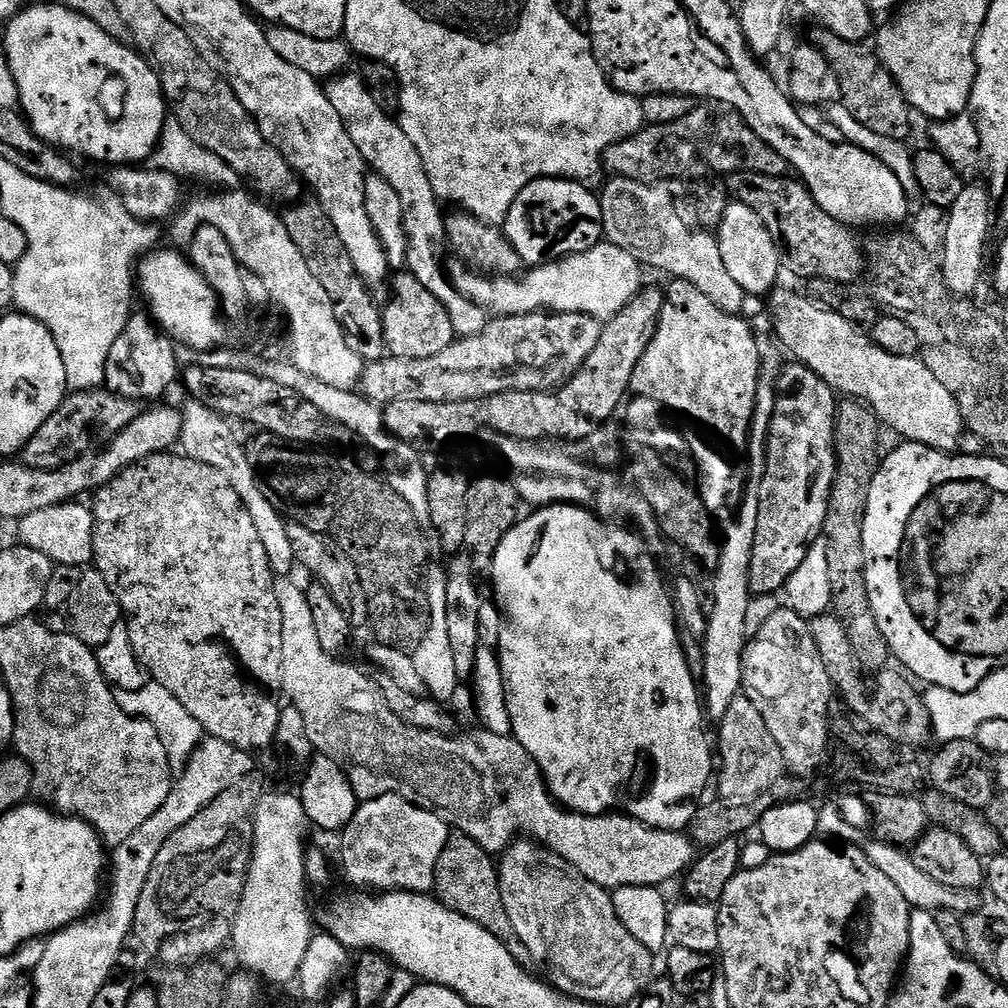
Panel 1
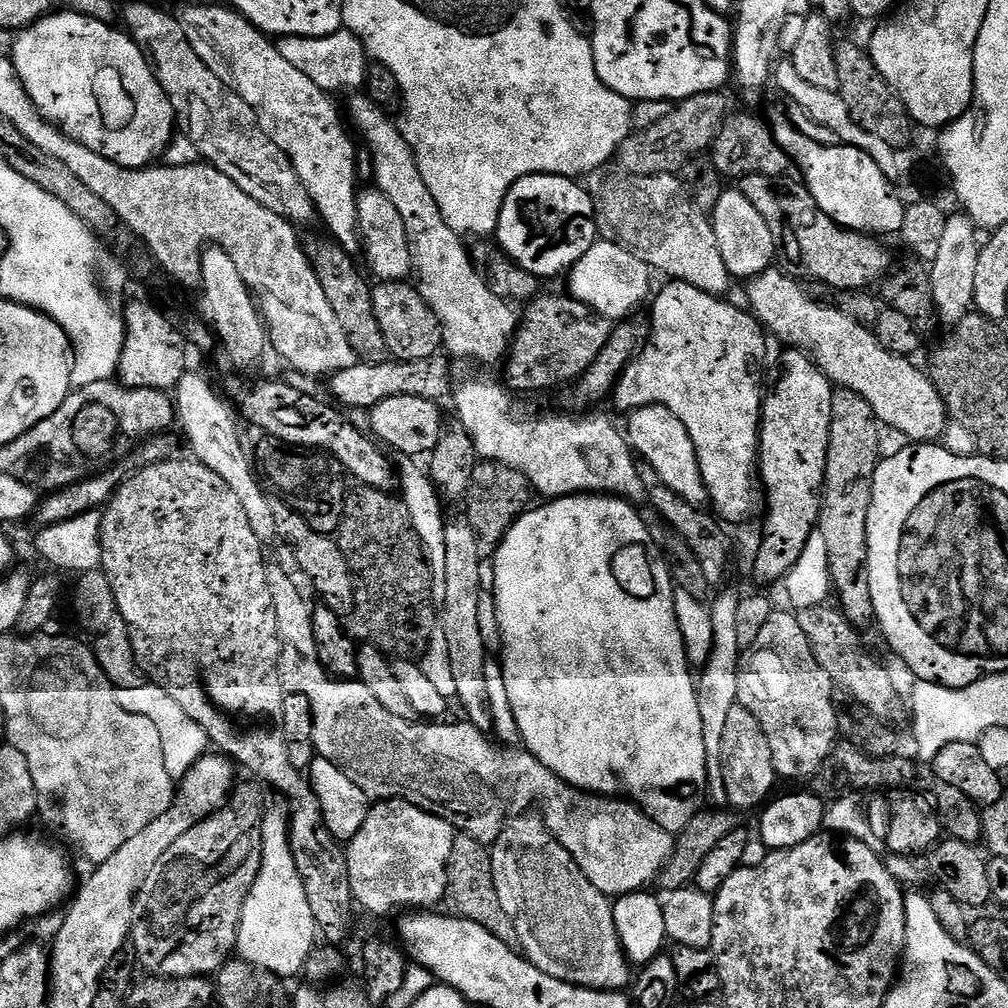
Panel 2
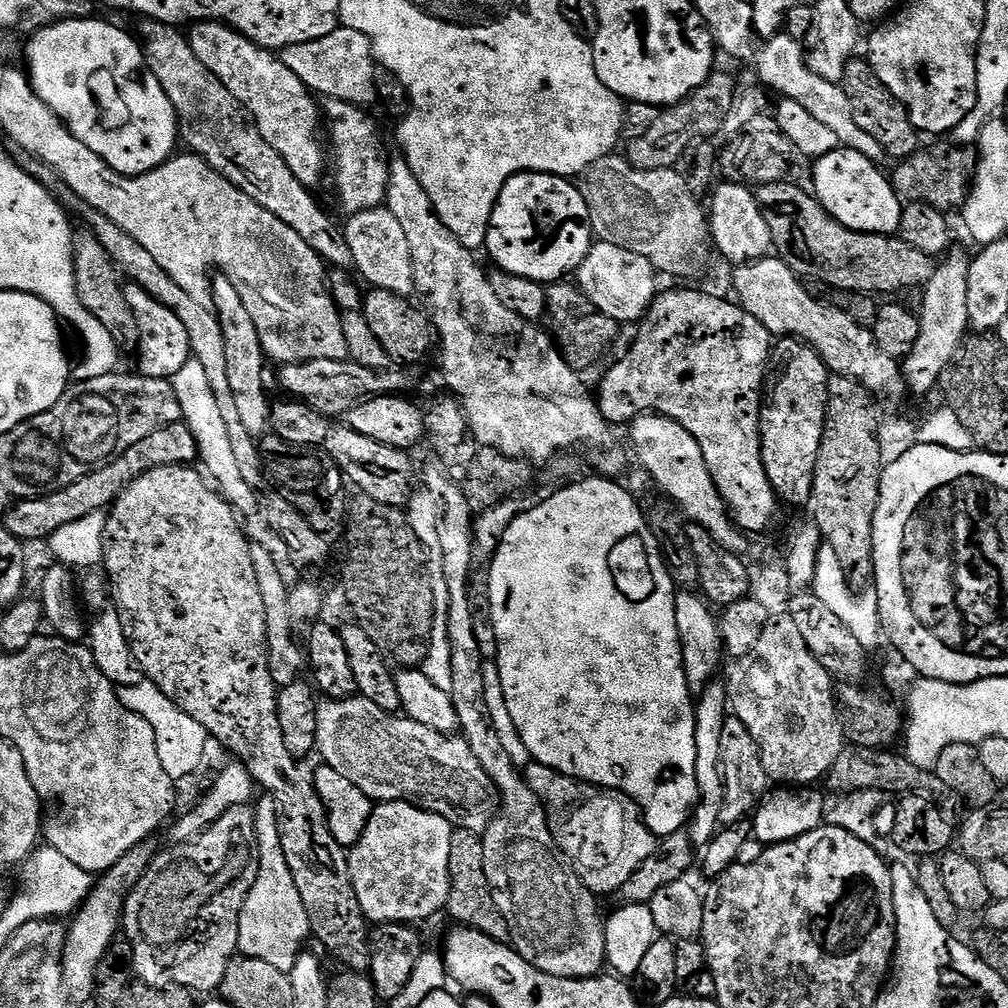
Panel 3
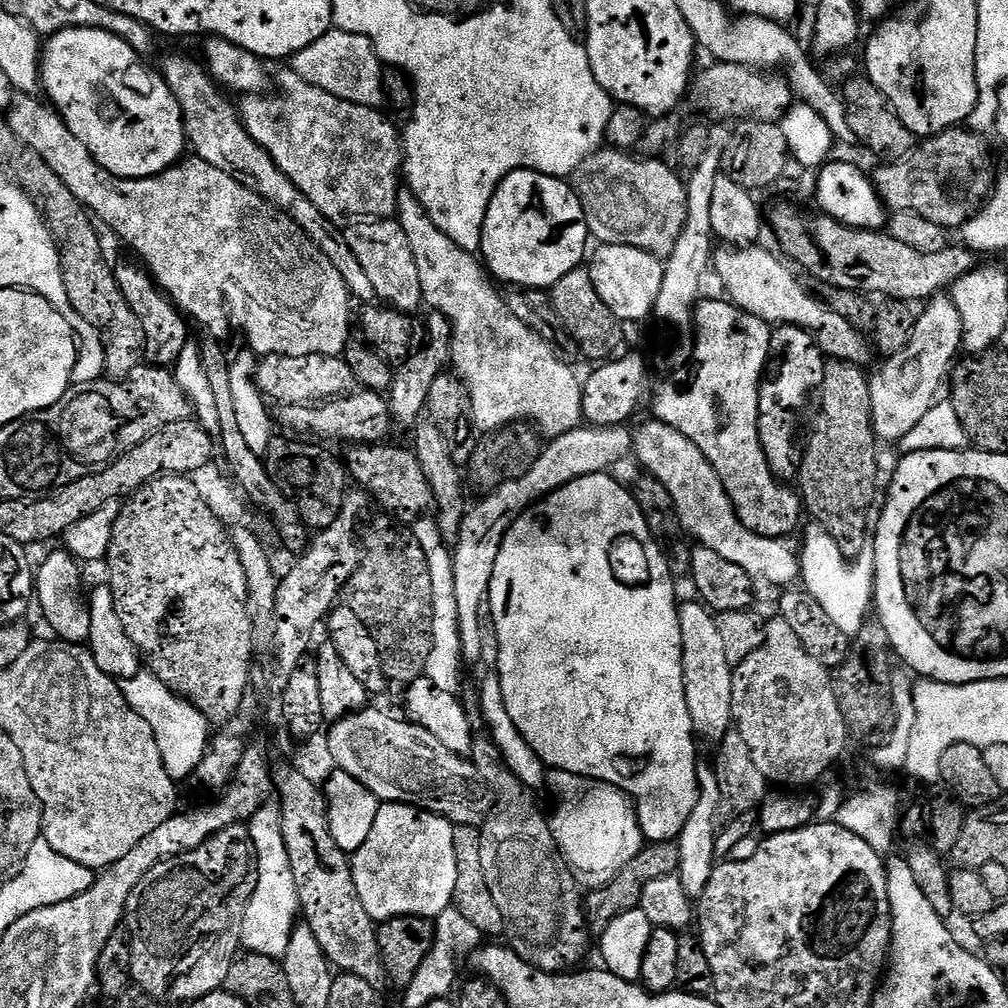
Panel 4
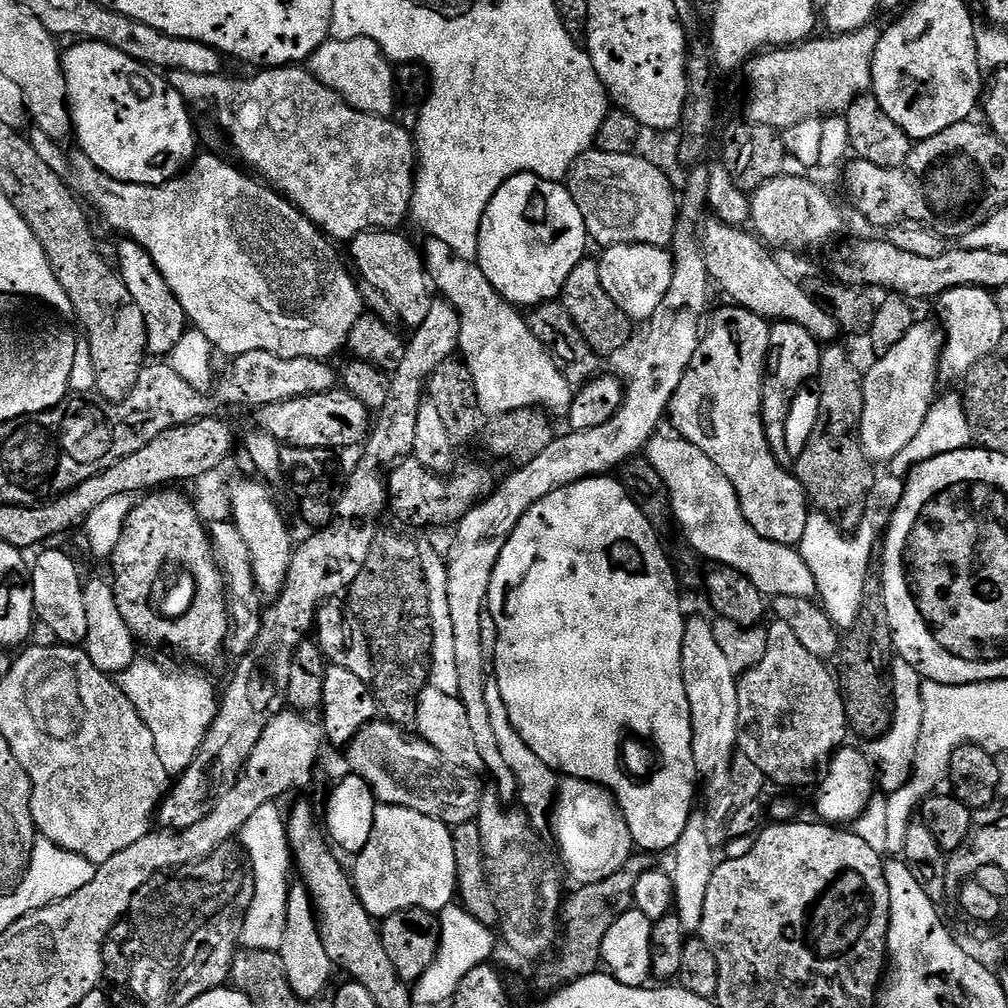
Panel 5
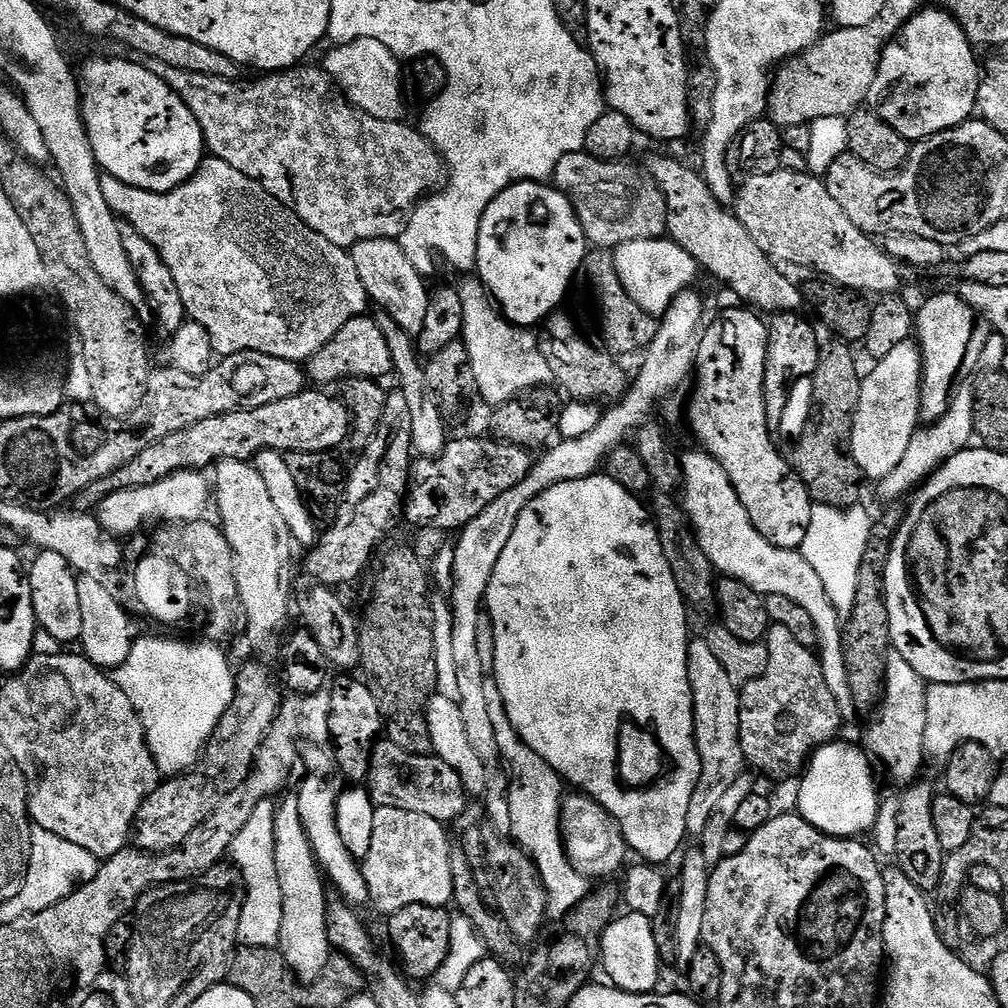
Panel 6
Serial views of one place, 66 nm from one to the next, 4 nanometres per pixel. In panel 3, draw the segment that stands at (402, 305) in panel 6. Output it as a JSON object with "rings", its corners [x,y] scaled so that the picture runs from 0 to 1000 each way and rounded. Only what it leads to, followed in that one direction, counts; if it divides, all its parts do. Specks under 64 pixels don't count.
{"rings":[[[378,204],[369,210],[345,214],[343,220],[345,222],[340,223],[341,235],[347,244],[352,269],[357,269],[356,277],[369,286],[387,288],[402,296],[408,295],[413,288],[411,256],[407,256],[407,240],[395,221],[395,216],[391,216],[383,204]]]}

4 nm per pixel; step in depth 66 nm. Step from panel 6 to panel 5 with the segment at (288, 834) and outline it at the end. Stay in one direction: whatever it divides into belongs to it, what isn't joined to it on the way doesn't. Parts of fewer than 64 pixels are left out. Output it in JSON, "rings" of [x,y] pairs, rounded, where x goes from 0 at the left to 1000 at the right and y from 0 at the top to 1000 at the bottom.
{"rings":[[[297,875],[291,876],[286,883],[284,927],[280,927],[277,945],[280,958],[284,962],[284,970],[288,974],[288,982],[292,982],[292,986],[296,986],[296,990],[301,992],[316,993],[316,988],[324,982],[325,975],[329,972],[331,957],[327,954],[327,946],[323,946],[323,938],[319,938],[319,927],[306,880]]]}

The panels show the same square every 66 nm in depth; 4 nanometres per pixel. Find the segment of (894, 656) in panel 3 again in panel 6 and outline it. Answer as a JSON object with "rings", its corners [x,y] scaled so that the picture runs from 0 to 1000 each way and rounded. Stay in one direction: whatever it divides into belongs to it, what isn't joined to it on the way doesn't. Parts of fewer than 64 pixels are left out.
{"rings":[[[809,499],[805,506],[803,525],[794,545],[808,567],[814,573],[819,589],[829,606],[835,611],[845,607],[851,583],[850,567],[855,560],[856,547],[866,522],[865,512],[848,500],[843,504],[833,505],[821,500]]]}

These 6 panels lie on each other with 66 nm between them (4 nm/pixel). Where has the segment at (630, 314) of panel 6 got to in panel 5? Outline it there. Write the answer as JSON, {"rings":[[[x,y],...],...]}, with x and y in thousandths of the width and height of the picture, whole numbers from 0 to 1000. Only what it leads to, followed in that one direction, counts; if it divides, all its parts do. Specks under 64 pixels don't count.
{"rings":[[[577,257],[573,264],[569,264],[569,268],[565,268],[565,276],[562,276],[562,284],[557,288],[554,297],[562,304],[565,315],[569,315],[569,321],[573,323],[573,327],[577,327],[577,335],[581,335],[592,353],[607,353],[626,339],[629,319],[611,303],[609,296],[601,292],[595,275],[595,264],[590,257]]]}

